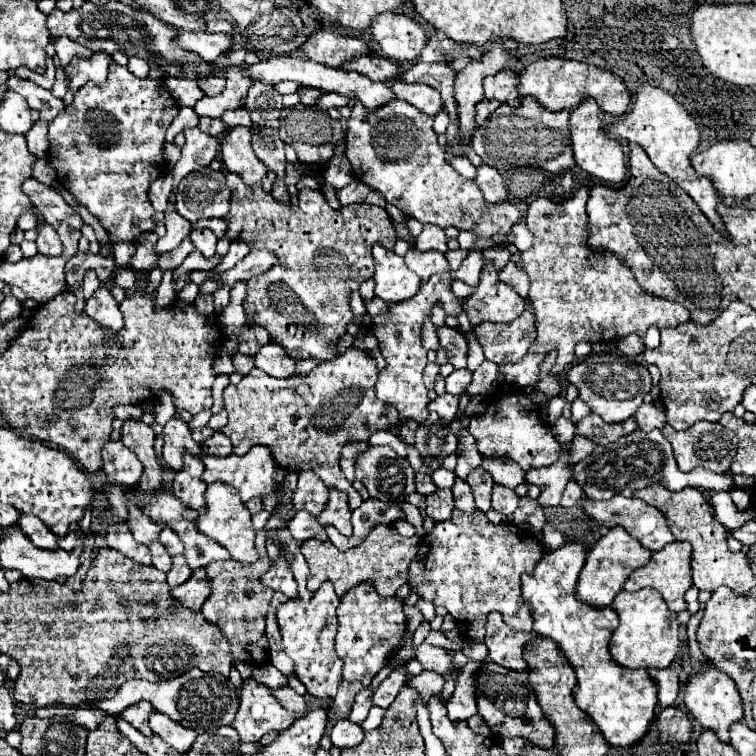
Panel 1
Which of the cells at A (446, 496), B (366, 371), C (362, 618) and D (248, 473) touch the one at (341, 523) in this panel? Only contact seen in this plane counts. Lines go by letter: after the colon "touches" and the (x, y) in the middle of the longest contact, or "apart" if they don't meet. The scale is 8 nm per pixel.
A: apart
B: touches (342, 492)
C: apart
D: apart

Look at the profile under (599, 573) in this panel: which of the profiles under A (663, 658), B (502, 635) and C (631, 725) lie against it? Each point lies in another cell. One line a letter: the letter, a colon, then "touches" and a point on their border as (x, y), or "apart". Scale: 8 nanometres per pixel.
A: touches (615, 596)
B: apart
C: touches (576, 588)

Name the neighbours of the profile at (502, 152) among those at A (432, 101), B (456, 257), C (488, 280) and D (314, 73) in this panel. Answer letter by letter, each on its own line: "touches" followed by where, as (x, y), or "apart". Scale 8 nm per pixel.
A: apart
B: apart
C: apart
D: apart

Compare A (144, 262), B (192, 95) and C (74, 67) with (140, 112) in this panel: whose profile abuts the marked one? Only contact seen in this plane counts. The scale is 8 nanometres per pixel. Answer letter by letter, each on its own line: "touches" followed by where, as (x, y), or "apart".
A: touches (135, 246)
B: touches (170, 93)
C: touches (94, 83)

